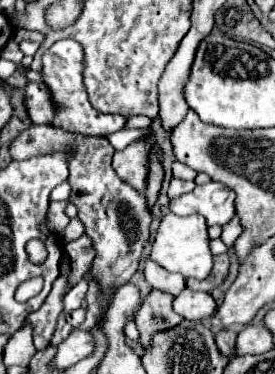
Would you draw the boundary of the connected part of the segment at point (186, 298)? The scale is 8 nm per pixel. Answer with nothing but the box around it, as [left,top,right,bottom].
[174,289,216,321]

